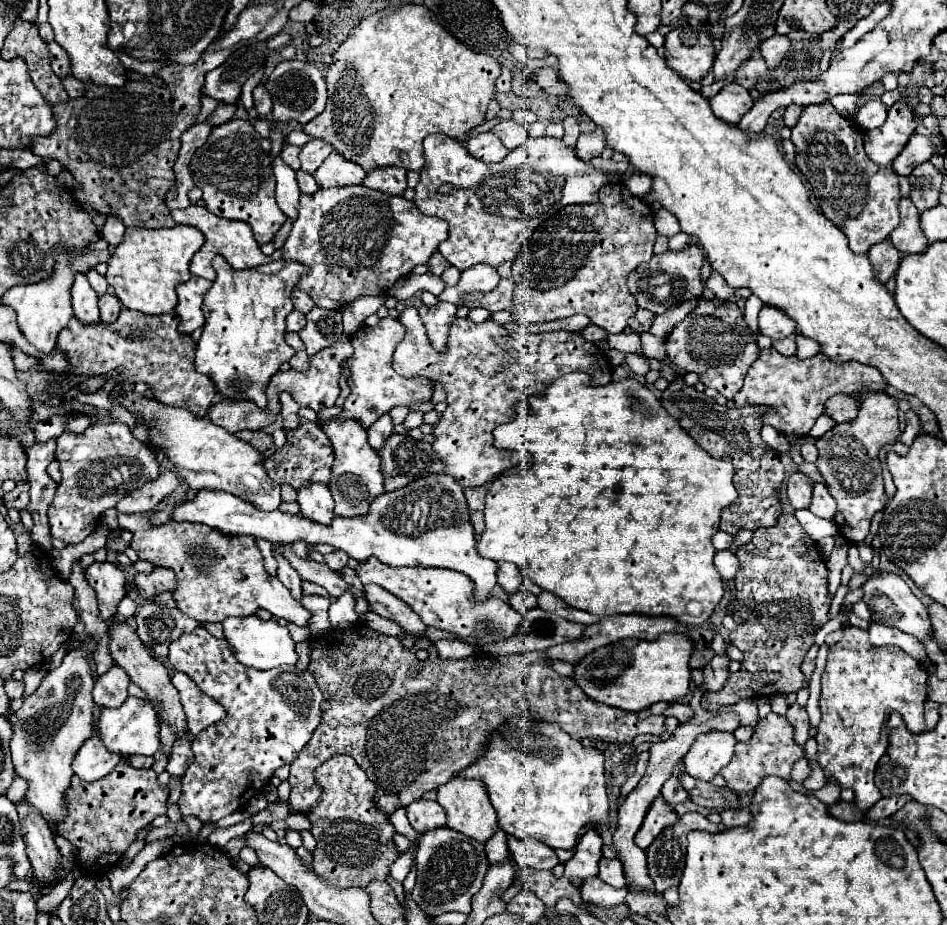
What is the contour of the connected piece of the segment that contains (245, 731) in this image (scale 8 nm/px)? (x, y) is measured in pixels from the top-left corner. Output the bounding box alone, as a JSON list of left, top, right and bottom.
[168,626,322,822]

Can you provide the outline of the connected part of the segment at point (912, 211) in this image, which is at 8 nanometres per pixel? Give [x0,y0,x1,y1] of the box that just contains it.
[890,198,928,254]

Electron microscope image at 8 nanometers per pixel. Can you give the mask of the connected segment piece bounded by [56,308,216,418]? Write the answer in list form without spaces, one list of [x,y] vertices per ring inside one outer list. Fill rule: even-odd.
[[[122,308],[116,322],[110,324],[82,324],[76,316],[70,318],[70,324],[58,334],[56,350],[66,352],[68,364],[72,368],[72,376],[94,378],[94,376],[110,376],[118,384],[126,382],[144,382],[156,400],[166,406],[178,406],[190,410],[194,416],[204,418],[208,406],[216,398],[214,382],[196,372],[194,368],[194,350],[196,342],[190,334],[178,332],[180,316],[176,312],[146,316],[138,310]]]

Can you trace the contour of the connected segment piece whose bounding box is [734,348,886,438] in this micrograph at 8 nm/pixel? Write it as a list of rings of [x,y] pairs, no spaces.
[[[774,348],[762,350],[758,360],[750,366],[742,390],[736,392],[734,402],[736,406],[744,404],[768,404],[774,406],[774,418],[766,418],[766,424],[772,424],[778,432],[792,438],[806,438],[810,434],[810,428],[814,426],[816,418],[824,410],[824,402],[834,394],[852,394],[854,390],[860,390],[862,386],[868,386],[872,390],[884,390],[886,380],[882,384],[884,376],[878,372],[878,368],[872,368],[868,364],[858,364],[854,360],[846,364],[830,362],[824,354],[816,354],[808,360],[798,360],[796,356],[782,356]]]

